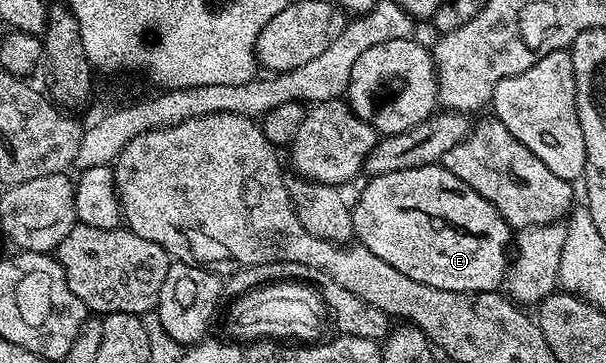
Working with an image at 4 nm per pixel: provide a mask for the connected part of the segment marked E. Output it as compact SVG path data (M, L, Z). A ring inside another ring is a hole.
M442 163L372 176L367 182L351 209L351 227L354 239L373 250L377 258L389 262L401 274L409 274L413 282L425 282L425 286L437 286L437 290L493 292L504 287L513 230L473 186L461 182L457 174L449 174Z

